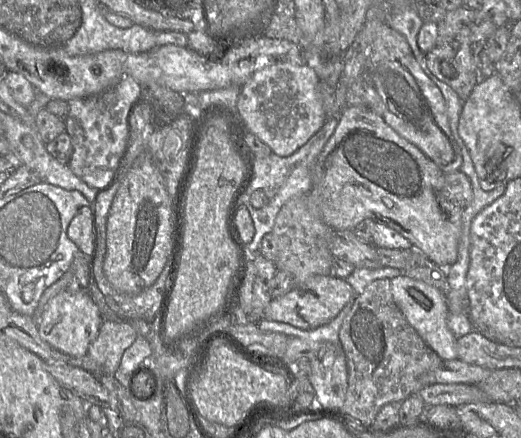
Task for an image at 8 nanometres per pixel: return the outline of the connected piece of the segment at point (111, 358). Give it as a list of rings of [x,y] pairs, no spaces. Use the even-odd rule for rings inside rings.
[[[103,320],[87,354],[100,365],[103,374],[114,375],[124,351],[136,338],[137,332],[129,320]]]

